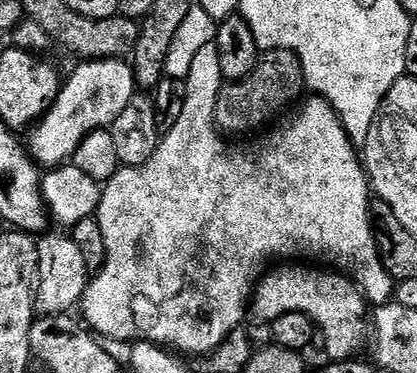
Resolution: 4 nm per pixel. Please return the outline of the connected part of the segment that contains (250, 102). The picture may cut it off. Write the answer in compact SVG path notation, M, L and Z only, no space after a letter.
M269 50L256 63L250 76L225 85L217 98L213 122L223 135L244 134L267 127L288 104L304 92L304 73L296 54L289 50Z

